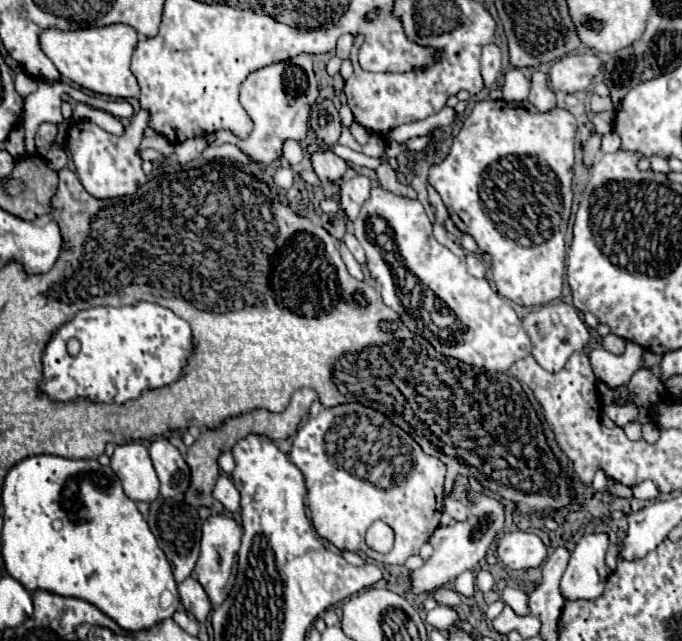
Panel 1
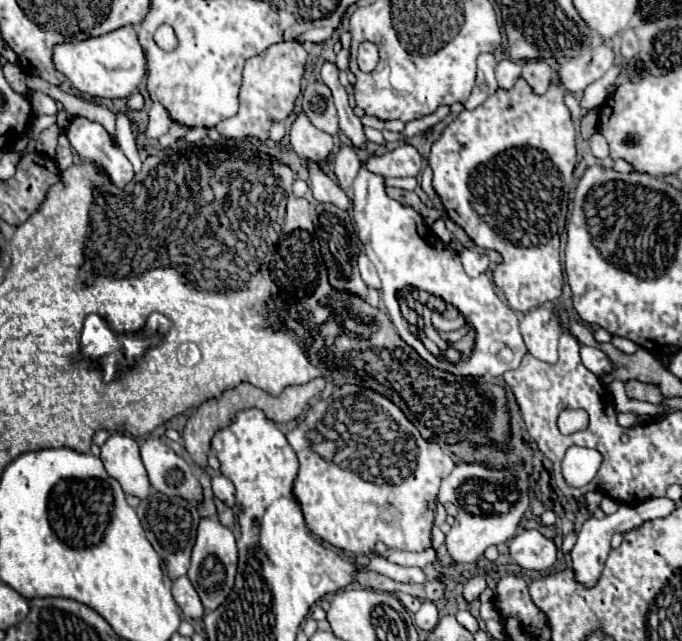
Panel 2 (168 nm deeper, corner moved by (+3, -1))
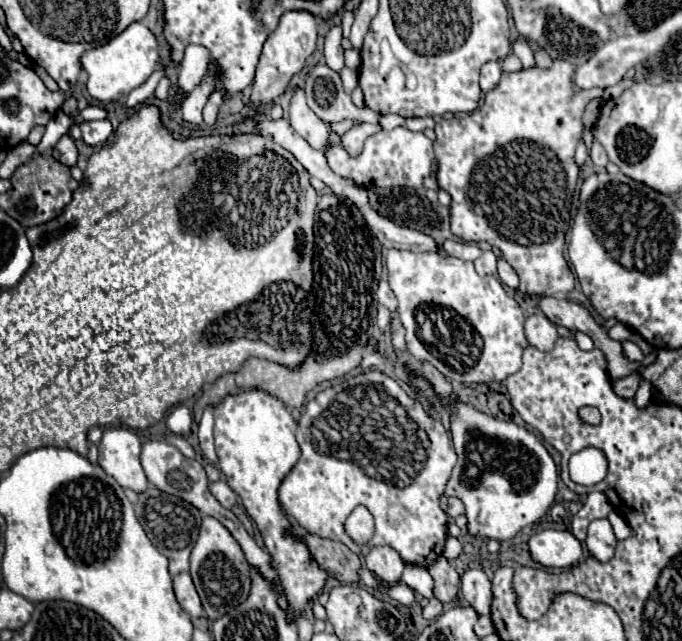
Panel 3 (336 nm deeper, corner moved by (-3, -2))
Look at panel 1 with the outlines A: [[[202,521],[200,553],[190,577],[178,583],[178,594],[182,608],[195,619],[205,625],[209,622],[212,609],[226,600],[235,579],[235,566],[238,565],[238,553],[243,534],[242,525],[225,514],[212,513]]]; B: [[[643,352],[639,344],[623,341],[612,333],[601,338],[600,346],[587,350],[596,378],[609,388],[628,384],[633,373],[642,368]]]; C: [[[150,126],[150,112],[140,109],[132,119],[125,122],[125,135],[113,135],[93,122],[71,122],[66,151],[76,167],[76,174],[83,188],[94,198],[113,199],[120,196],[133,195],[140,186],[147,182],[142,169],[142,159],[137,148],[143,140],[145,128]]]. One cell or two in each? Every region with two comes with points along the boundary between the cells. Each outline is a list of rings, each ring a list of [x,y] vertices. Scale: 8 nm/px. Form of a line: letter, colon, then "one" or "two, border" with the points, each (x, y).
A: two, border (189, 577), (192, 577), (204, 590), (212, 608)
B: two, border (626, 341), (625, 347), (620, 354), (612, 353), (600, 346)
C: one

